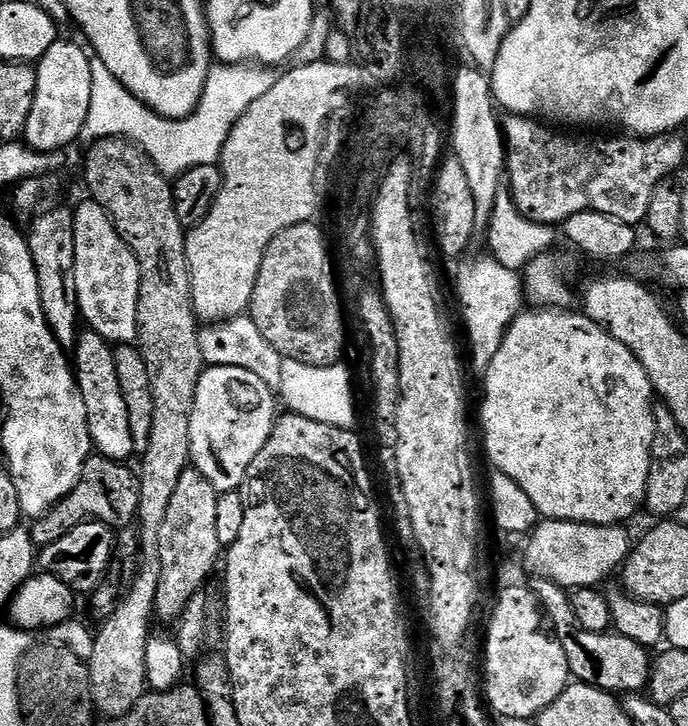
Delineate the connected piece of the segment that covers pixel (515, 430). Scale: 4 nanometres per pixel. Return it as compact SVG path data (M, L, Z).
M524 310L509 326L502 346L498 346L498 354L494 354L494 362L490 362L483 376L484 401L480 404L480 428L484 431L484 452L495 471L512 478L526 492L527 498L530 498L541 517L549 520L573 520L579 524L620 526L628 522L624 520L630 519L636 511L641 511L656 433L656 419L652 413L654 393L646 370L642 370L642 362L638 362L638 358L634 358L634 354L626 350L622 342L618 342L609 332L599 328L589 316L576 310Z

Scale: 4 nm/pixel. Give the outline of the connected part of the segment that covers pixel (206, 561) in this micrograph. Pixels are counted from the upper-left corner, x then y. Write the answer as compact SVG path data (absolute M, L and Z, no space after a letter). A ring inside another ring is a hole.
M189 467L178 478L177 487L170 506L166 510L166 518L159 528L159 560L158 590L156 591L155 619L175 621L185 606L204 584L208 571L212 568L212 560L219 561L222 556L222 546L215 532L215 507L218 493L210 481L202 477L200 471Z

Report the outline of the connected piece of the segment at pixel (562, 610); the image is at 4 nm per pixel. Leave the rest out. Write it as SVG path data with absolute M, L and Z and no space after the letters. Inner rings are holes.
M536 578L531 581L530 587L553 629L572 627L565 630L559 642L562 650L566 650L568 671L579 683L592 684L613 694L640 694L647 689L648 672L652 668L649 649L638 646L638 642L630 638L619 636L615 630L587 632L585 628L573 626L569 597L562 594L562 589L553 580Z

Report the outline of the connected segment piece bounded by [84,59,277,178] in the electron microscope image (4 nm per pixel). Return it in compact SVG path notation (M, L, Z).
M92 60L92 89L90 90L90 114L86 114L86 126L84 127L84 136L89 141L97 140L131 140L136 147L152 159L152 164L162 175L169 178L181 176L186 170L190 170L194 166L210 166L219 161L222 150L226 146L226 138L230 138L230 130L234 130L234 126L238 122L238 118L242 118L242 114L246 114L246 110L250 106L254 106L254 102L258 102L258 98L262 98L262 94L266 94L266 90L270 90L270 86L274 86L277 77L270 74L269 69L264 66L255 64L221 64L217 63L215 67L209 71L208 80L204 83L202 90L202 98L198 102L195 111L188 116L183 116L180 120L167 120L166 117L157 114L153 108L148 108L143 102L136 97L133 92L126 90L126 86L116 84L110 70L106 70L106 66L101 60Z

